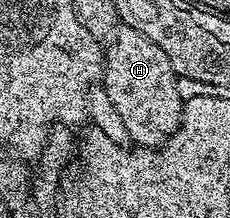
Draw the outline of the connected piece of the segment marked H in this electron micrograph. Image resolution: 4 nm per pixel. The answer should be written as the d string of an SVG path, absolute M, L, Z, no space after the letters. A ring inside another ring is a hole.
M122 27L109 38L104 49L104 72L100 78L101 84L108 91L108 99L112 99L120 119L124 119L124 127L128 127L130 141L135 146L157 150L166 144L167 137L175 133L182 121L184 100L177 91L178 74L174 72L172 63L156 43L152 43L140 31Z

